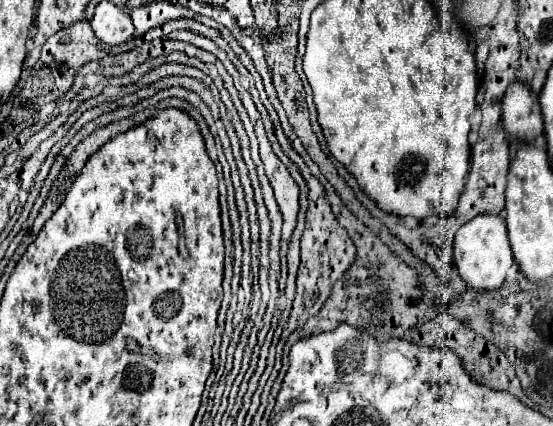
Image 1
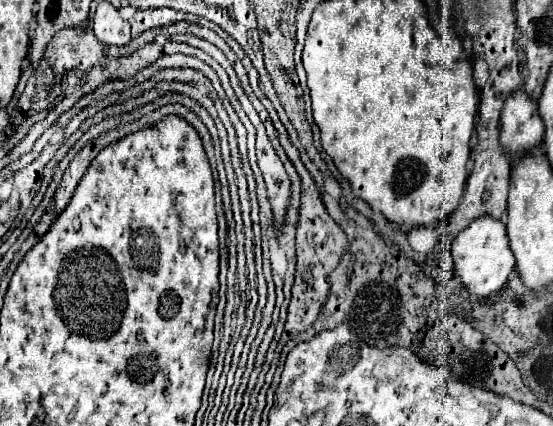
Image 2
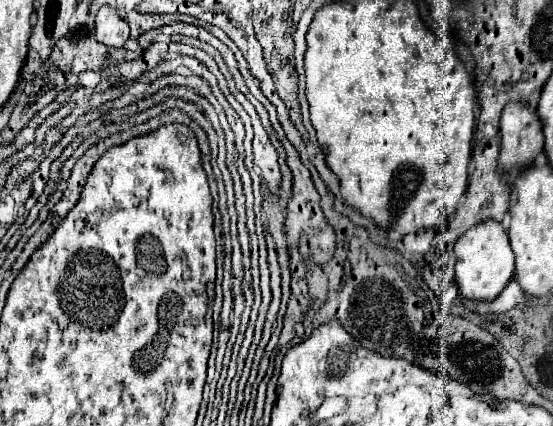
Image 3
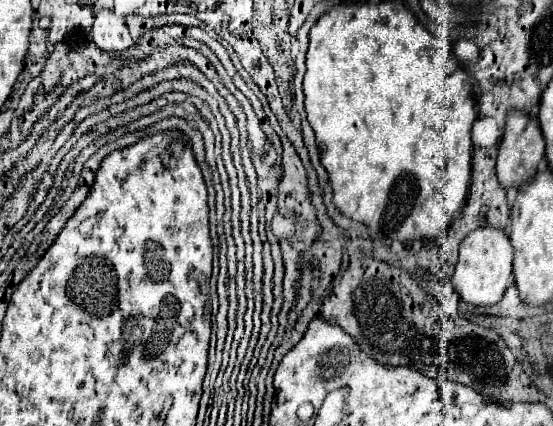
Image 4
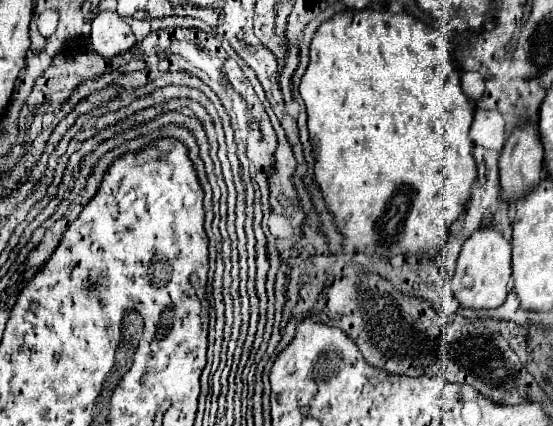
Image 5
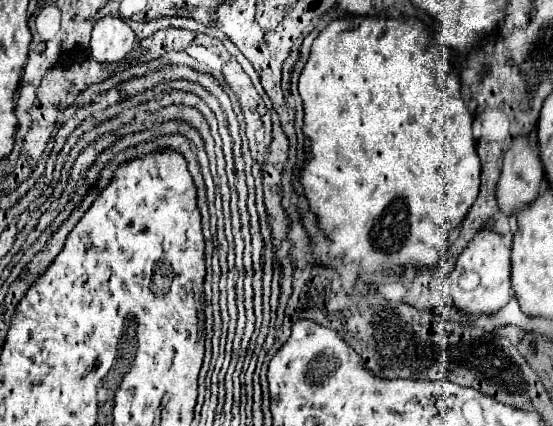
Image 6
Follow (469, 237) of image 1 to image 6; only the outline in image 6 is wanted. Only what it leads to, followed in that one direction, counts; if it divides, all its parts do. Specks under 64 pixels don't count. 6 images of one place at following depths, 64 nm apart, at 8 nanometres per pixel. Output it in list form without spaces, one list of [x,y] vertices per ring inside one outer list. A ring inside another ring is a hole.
[[[482,230],[468,242],[464,252],[456,260],[450,296],[454,300],[454,306],[466,314],[494,314],[510,302],[511,248],[504,244],[500,234],[492,230]]]

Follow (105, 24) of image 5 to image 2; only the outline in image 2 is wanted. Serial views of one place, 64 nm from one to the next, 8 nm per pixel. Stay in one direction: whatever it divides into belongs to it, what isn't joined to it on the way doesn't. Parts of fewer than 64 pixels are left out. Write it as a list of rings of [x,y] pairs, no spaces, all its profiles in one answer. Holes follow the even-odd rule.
[[[102,2],[94,14],[92,22],[94,34],[102,44],[124,46],[130,42],[130,24],[120,16],[120,12],[110,4]]]

